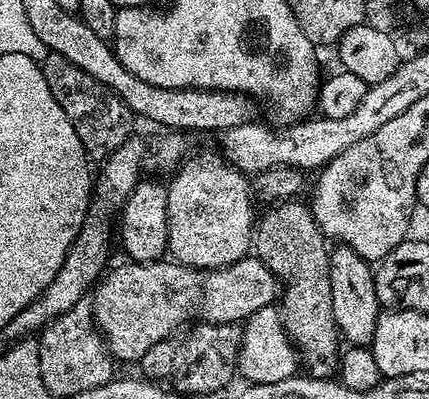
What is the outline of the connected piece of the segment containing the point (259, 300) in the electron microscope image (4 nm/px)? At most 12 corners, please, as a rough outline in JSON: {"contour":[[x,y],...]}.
{"contour":[[127,260],[89,301],[112,359],[138,363],[192,320],[239,324],[279,279]]}

